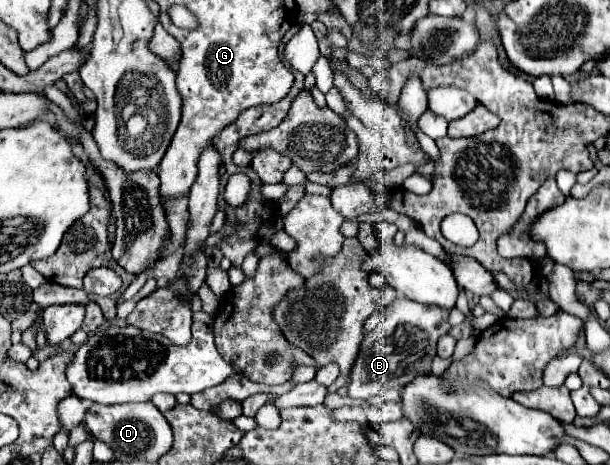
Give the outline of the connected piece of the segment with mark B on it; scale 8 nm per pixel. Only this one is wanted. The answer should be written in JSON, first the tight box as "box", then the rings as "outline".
{"box":[348,297,450,399],"outline":[[[396,297],[394,305],[382,309],[382,323],[376,331],[364,337],[360,355],[350,373],[348,397],[368,399],[378,395],[382,389],[402,389],[404,383],[418,375],[430,373],[432,357],[436,355],[436,341],[450,331],[448,309],[438,309],[434,305],[422,305],[406,297]]]}

